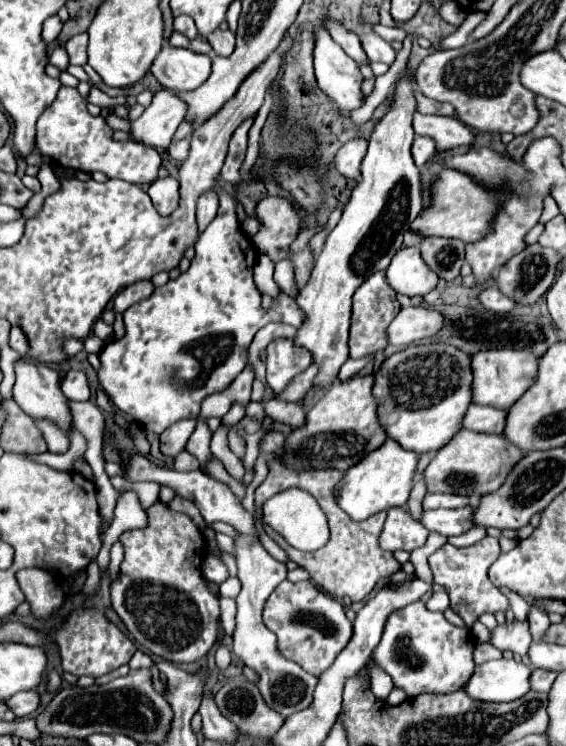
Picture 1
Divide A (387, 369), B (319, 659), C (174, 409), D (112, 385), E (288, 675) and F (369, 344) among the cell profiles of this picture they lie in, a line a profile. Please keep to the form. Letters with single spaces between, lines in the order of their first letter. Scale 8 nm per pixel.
A
B
C D
E
F

